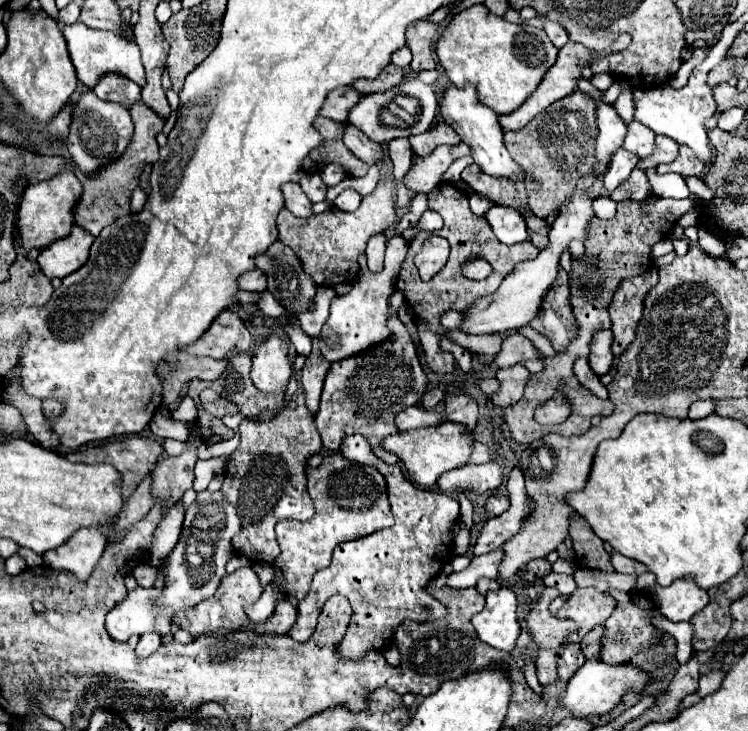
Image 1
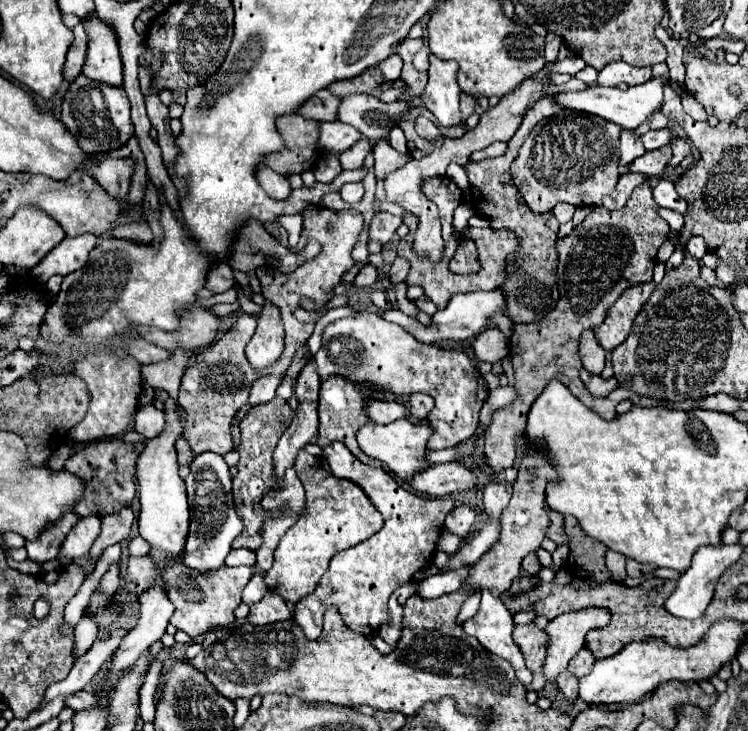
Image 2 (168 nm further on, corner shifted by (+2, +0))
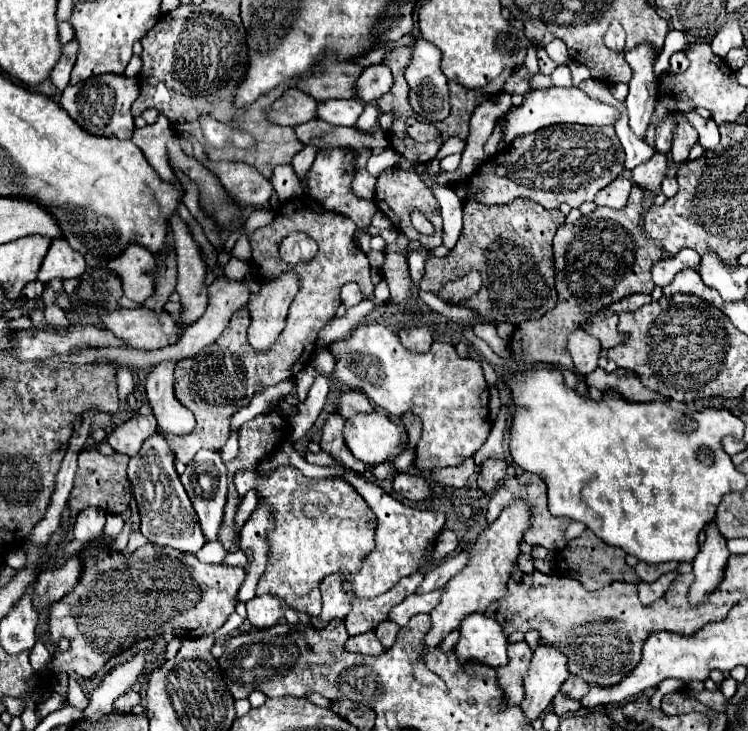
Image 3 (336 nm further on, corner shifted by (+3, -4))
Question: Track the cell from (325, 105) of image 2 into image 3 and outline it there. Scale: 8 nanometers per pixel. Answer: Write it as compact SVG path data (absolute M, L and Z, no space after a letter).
M288 88L270 108L268 118L272 122L296 122L304 124L316 118L318 110L318 100L314 100L310 94L298 90L298 88Z

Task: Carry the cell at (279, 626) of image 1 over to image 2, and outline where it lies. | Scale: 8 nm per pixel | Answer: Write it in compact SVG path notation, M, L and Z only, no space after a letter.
M265 592L265 596L249 606L249 622L255 626L265 626L271 622L287 620L291 618L291 610L287 608L285 600L275 592Z

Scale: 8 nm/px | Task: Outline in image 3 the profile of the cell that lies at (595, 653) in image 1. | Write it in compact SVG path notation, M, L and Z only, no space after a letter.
M574 674L562 684L562 692L568 694L570 698L576 698L576 700L580 700L588 690L590 690L590 686L586 684L586 680L582 680L580 676L574 676Z

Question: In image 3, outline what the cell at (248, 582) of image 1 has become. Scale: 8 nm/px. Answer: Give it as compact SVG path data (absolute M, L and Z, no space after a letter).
M148 542L146 546L142 546L142 548L138 548L138 550L136 550L134 554L130 554L128 558L124 558L124 556L118 554L118 552L112 552L110 546L106 546L106 550L100 552L98 556L86 558L86 562L84 562L84 572L82 572L82 576L80 576L80 580L78 580L78 586L76 586L72 592L68 592L64 598L60 598L58 602L54 602L52 608L50 608L50 636L52 636L52 642L58 642L60 638L70 638L70 642L72 642L70 650L68 650L68 652L62 652L62 656L56 660L58 672L70 672L70 670L72 670L72 672L76 672L76 674L80 674L80 676L84 676L84 678L92 678L94 674L98 674L98 672L102 670L102 666L104 666L114 654L120 654L122 650L126 650L128 646L132 646L132 642L136 642L136 640L140 640L140 638L148 638L148 636L158 636L158 634L162 634L162 632L168 632L168 634L176 636L176 638L182 638L182 640L214 634L214 632L228 620L228 616L234 612L238 588L242 586L244 578L246 578L244 568L232 568L232 566L224 566L224 564L202 564L202 562L196 560L194 554L186 554L186 552L180 552L180 550L174 550L174 548L154 546L154 544L150 544L150 542Z

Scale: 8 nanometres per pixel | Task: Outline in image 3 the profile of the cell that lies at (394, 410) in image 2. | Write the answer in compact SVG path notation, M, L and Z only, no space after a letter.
M344 388L342 396L340 396L340 406L338 412L346 418L356 416L356 414L366 414L366 412L374 412L374 406L370 404L370 400L362 394L362 392L352 392L348 388Z

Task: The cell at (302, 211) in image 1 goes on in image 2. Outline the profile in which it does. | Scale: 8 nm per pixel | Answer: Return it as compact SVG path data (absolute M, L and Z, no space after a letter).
M265 164L257 166L257 182L259 186L267 192L267 196L275 198L275 200L285 200L291 194L291 186L287 182L285 176L279 176L277 172L271 172L271 168L267 168Z

